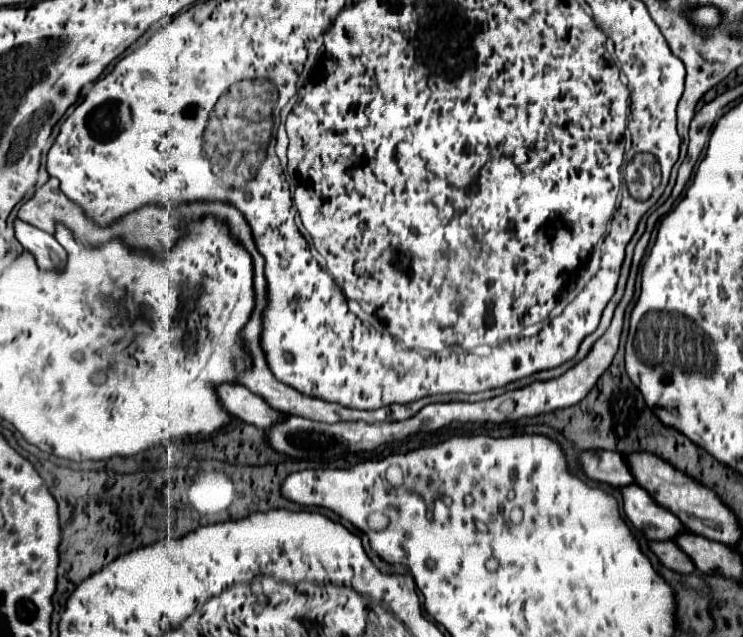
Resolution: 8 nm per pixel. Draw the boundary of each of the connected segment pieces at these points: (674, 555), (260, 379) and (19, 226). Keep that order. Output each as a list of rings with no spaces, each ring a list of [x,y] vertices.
[[[650,541],[648,547],[662,561],[662,565],[672,571],[692,573],[696,569],[692,561],[686,557],[686,553],[682,553],[678,545],[674,545],[674,541]]]
[[[248,323],[248,327],[244,329],[244,339],[246,339],[248,349],[252,353],[252,369],[248,373],[244,373],[244,377],[240,379],[240,383],[244,387],[248,387],[252,393],[264,397],[264,401],[268,401],[268,405],[272,405],[278,411],[284,411],[284,413],[290,413],[290,415],[298,415],[298,417],[306,417],[306,419],[312,419],[312,421],[324,421],[324,423],[338,423],[338,421],[366,421],[366,423],[376,423],[376,421],[386,421],[386,419],[388,421],[404,421],[404,419],[410,419],[414,415],[414,411],[412,411],[410,405],[388,405],[388,407],[380,407],[376,411],[356,411],[356,409],[346,409],[346,407],[342,407],[338,403],[326,403],[326,401],[320,401],[316,397],[302,395],[300,391],[292,389],[290,385],[276,381],[274,373],[270,371],[270,367],[266,363],[258,331],[254,331],[252,323]]]
[[[16,219],[14,223],[16,239],[22,243],[26,251],[32,251],[38,265],[44,269],[62,269],[66,261],[66,251],[64,247],[54,239],[54,235],[40,231],[38,227]]]

